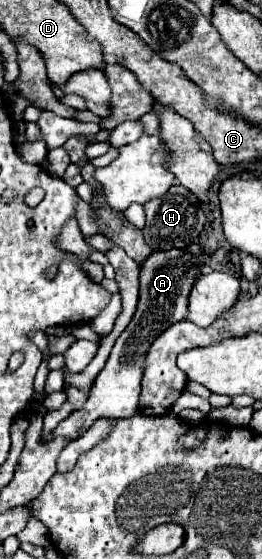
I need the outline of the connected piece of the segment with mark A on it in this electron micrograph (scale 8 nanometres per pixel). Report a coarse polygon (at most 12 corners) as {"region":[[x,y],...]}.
{"region":[[155,251],[137,311],[87,401],[53,436],[75,441],[101,417],[131,417],[151,343],[187,315],[207,255]]}

